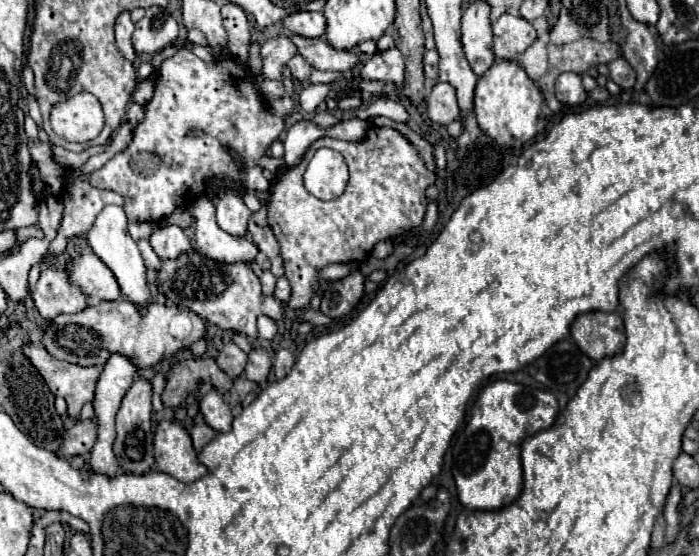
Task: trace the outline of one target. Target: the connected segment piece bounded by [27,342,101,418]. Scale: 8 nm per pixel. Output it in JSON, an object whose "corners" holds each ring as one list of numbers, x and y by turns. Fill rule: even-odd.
{"corners":[[27,344,27,358,41,372,49,390,55,396,63,396,69,406,69,418,79,418,83,404,93,400,95,382,101,374,101,366,75,366,51,358,41,344]]}

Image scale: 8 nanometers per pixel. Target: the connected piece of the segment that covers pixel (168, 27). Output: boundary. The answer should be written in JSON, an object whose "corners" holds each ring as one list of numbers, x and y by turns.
{"corners":[[151,6,143,20,135,24,133,50,137,54,155,54,177,40,179,26,167,8]]}

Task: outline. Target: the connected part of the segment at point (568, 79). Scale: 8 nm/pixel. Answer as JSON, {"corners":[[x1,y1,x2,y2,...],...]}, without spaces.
{"corners":[[573,72,561,74,555,84,555,96,563,104,569,104,569,106,581,104,587,98,587,92,583,90,583,84,581,84,581,76,573,74]]}

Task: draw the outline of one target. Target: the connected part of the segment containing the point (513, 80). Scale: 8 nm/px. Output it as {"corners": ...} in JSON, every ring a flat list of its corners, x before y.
{"corners":[[495,60,493,66,487,70,487,74,483,74,477,80,477,86,475,86,475,118,477,118,477,124,501,148,519,148,519,146,527,144,529,140,533,140,539,132,545,130,545,116,543,116,541,106,543,106,541,90,525,74,525,70,521,66,517,66,517,62,513,62,513,60]]}

